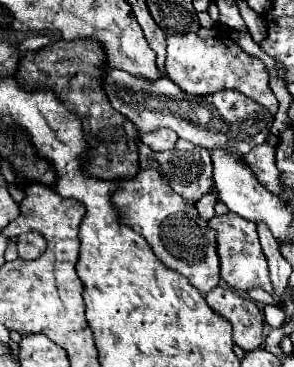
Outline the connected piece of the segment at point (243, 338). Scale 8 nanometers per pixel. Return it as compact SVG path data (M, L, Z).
M215 287L205 293L205 301L233 325L233 341L241 349L251 351L263 343L263 313L251 299L241 297L231 287Z

